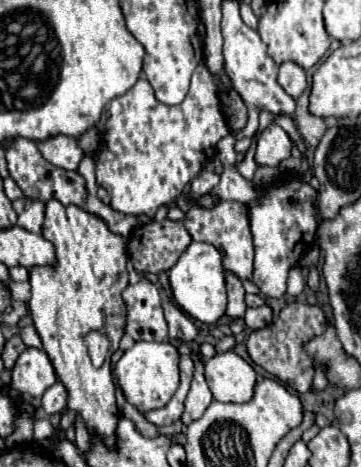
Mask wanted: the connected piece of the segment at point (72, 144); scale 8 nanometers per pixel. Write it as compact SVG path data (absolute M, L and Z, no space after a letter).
M54 136L46 142L40 142L38 148L50 164L64 170L78 170L78 164L84 158L84 150L80 148L78 140L70 136Z

